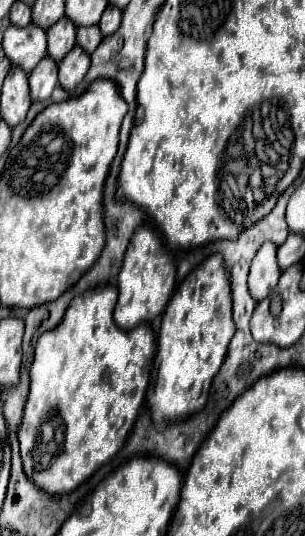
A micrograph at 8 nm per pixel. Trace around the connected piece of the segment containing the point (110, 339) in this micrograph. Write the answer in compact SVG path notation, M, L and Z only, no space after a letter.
M116 286L86 290L70 302L62 322L38 338L30 368L30 394L18 428L18 440L26 476L48 494L70 494L108 462L124 446L144 402L156 356L156 334L148 324L138 324L128 332L116 328L112 324L114 304Z

